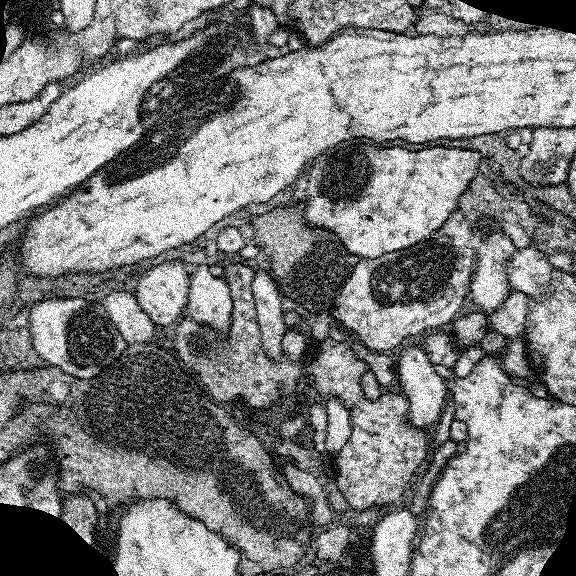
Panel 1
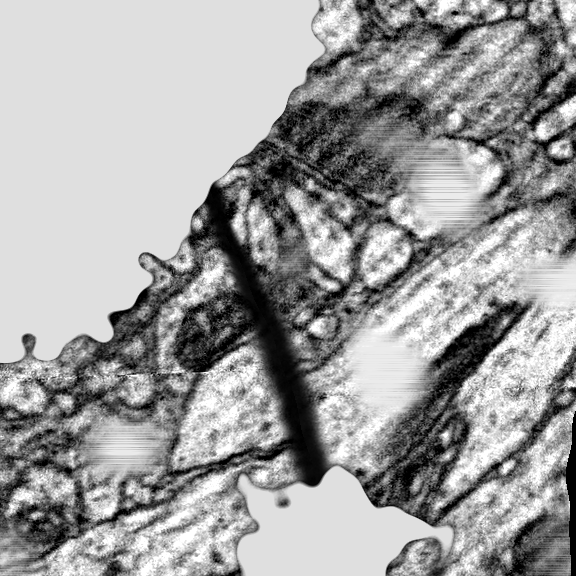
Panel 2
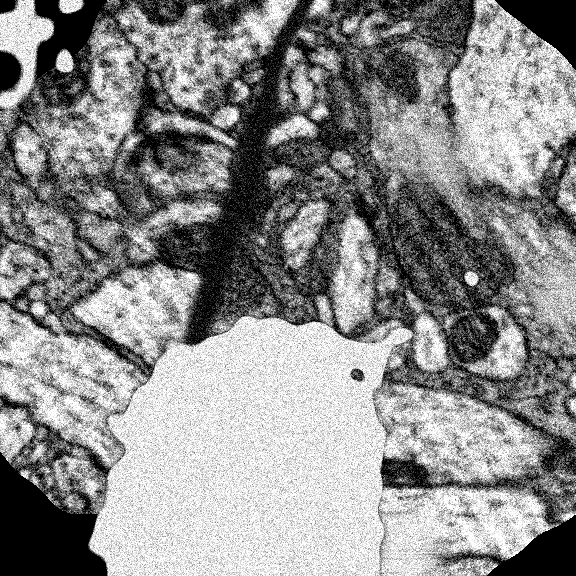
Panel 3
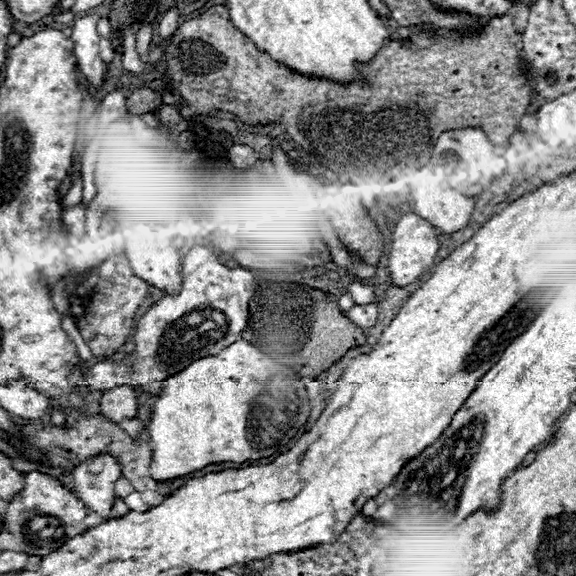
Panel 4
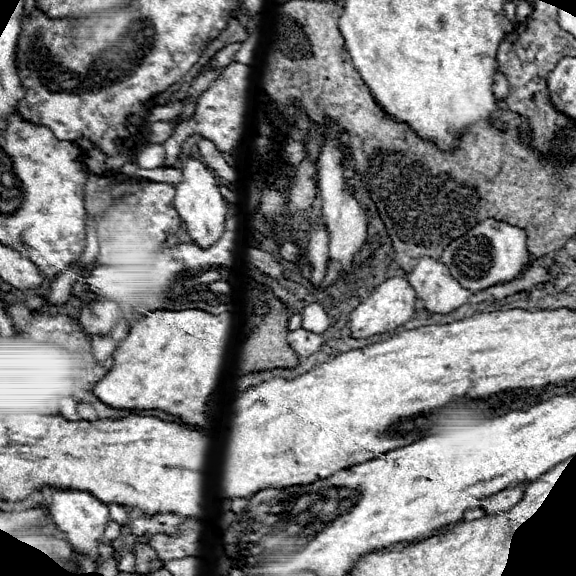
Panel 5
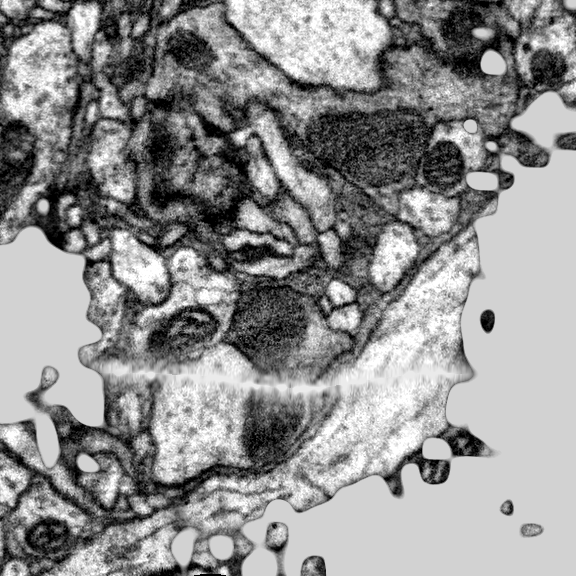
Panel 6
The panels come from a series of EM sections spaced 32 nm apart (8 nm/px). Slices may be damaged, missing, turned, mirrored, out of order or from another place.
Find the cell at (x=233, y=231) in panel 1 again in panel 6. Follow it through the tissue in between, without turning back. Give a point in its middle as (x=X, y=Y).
(x=349, y=319)

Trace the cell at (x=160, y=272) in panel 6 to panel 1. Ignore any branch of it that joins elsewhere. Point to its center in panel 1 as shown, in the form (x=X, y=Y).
(x=426, y=392)

